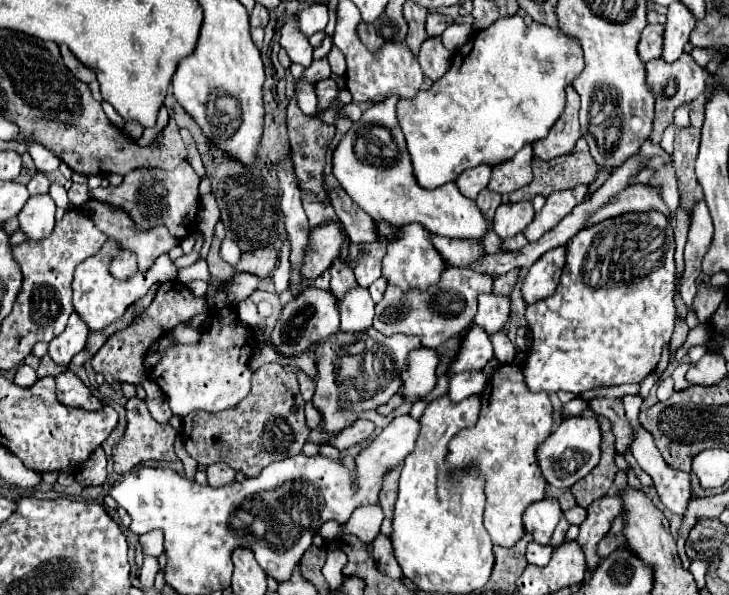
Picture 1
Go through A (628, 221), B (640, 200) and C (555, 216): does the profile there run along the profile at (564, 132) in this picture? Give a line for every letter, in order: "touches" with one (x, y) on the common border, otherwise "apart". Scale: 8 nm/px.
A: apart
B: apart
C: apart

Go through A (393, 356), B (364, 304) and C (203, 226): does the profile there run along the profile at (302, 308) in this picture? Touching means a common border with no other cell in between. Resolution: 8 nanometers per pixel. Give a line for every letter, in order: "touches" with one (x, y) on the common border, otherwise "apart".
A: touches (327, 337)
B: touches (338, 313)
C: apart

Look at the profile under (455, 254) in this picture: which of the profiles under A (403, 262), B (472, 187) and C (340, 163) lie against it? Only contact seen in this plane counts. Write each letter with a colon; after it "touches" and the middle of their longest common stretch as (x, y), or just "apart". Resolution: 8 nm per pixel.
A: touches (436, 250)
B: apart
C: touches (455, 237)

